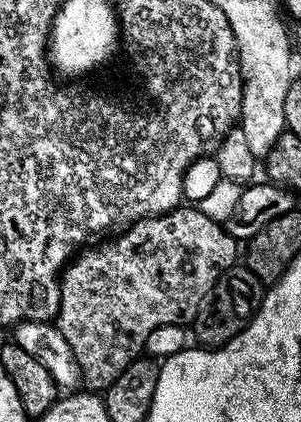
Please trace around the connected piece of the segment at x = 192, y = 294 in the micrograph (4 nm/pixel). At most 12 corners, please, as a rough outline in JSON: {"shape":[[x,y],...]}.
{"shape":[[198,207],[66,266],[57,327],[106,391],[190,326],[240,242]]}

